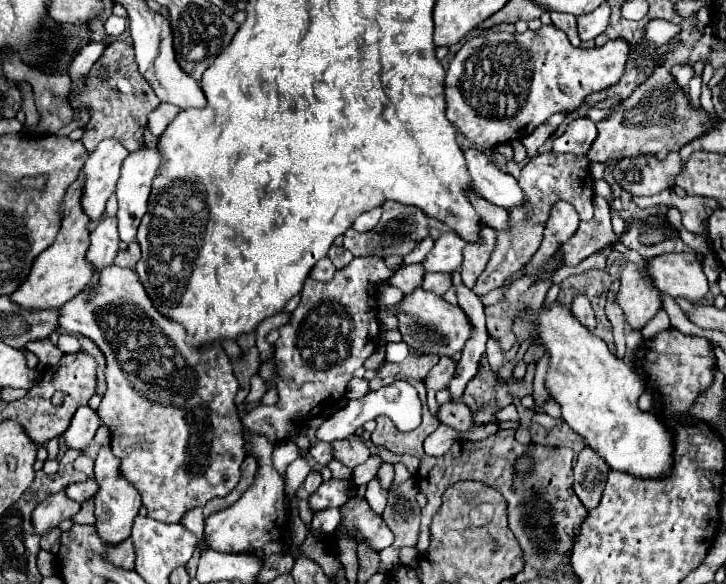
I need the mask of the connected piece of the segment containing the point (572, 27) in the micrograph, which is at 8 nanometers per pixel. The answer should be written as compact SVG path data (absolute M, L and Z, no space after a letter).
M554 12L550 16L552 16L552 24L554 26L558 26L564 32L568 32L568 38L570 38L570 42L574 46L580 46L582 44L582 40L578 38L578 32L576 32L578 28L576 28L576 18L574 16L570 16L570 14L558 14L558 12Z

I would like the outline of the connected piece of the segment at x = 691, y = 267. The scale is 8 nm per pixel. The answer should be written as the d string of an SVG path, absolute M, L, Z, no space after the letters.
M662 254L662 256L656 256L652 258L652 268L650 268L650 274L654 278L654 284L668 296L672 298L686 298L690 300L692 304L700 302L706 292L708 292L708 280L706 280L706 274L702 270L702 262L698 260L696 254Z

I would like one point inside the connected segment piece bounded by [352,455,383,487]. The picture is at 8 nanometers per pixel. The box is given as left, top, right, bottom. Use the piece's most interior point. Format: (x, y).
(362, 474)

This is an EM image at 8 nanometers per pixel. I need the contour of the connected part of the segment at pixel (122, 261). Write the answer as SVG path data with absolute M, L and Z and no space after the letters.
M133 242L126 249L120 249L114 260L114 264L120 267L134 269L141 258L141 248L137 242Z

